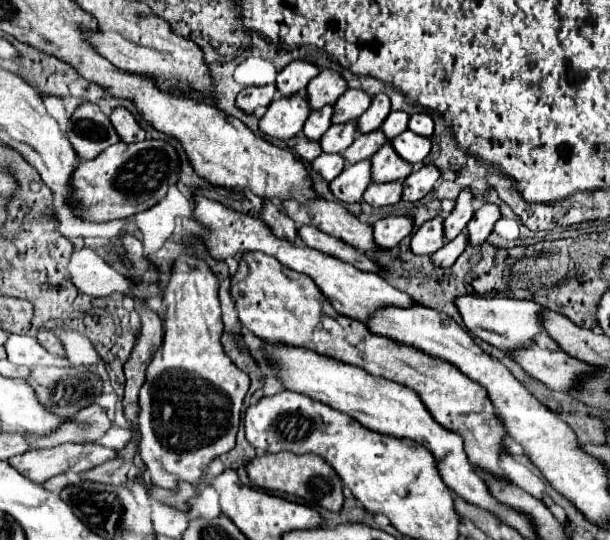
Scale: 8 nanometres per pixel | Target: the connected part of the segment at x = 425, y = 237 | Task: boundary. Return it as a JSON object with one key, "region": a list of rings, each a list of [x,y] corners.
{"region":[[[435,217],[415,231],[411,239],[411,251],[417,255],[433,255],[439,251],[439,247],[443,247],[443,243],[443,217]]]}

